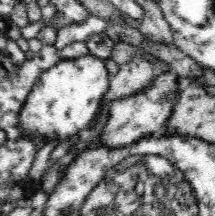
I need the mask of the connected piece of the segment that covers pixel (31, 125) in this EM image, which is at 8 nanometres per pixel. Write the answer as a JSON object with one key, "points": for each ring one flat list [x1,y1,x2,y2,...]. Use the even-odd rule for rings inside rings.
{"points":[[88,53,72,60,61,59,50,70,42,72,30,92,29,100,20,110,21,124,27,134,35,138,43,136,47,138,46,143,55,138,64,142,86,129,110,87,106,62,106,59]]}

